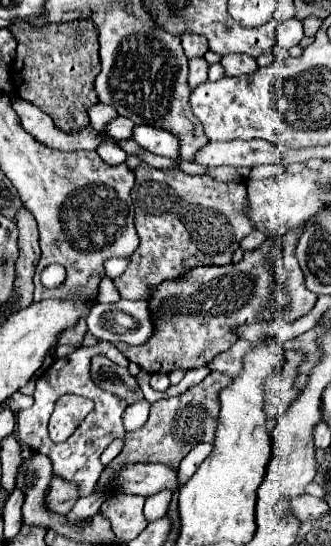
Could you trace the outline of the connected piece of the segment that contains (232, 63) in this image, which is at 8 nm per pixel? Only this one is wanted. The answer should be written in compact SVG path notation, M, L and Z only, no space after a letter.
M233 53L233 55L225 55L221 59L221 65L225 69L225 75L249 75L253 71L257 71L257 61L249 55L239 55L239 53Z

